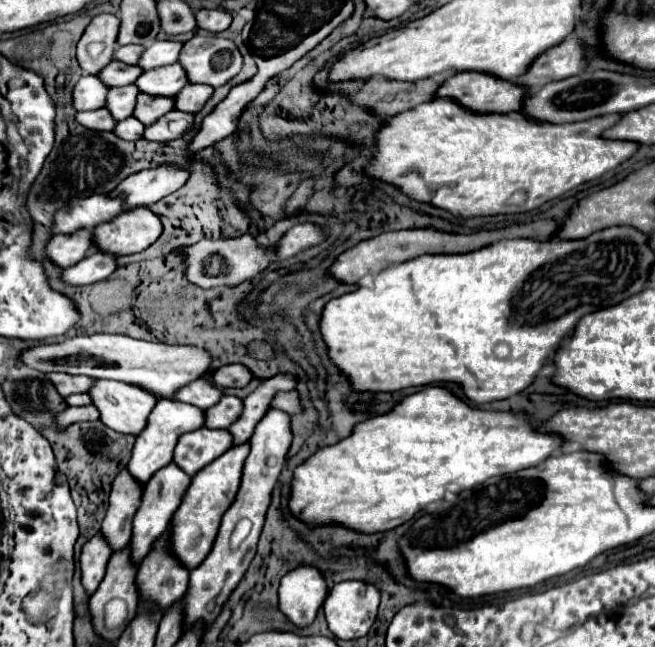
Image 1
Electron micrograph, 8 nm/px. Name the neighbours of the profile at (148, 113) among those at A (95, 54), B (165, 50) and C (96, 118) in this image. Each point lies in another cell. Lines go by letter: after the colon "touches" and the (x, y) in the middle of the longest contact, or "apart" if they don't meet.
A: apart
B: apart
C: apart

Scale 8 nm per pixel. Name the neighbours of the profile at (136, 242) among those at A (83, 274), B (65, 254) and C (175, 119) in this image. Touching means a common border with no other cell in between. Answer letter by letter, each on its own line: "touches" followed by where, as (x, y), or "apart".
A: touches (105, 253)
B: touches (91, 241)
C: apart

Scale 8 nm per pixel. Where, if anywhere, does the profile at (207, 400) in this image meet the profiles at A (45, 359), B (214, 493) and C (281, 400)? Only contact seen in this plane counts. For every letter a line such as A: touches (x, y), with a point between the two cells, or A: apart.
A: touches (184, 385)
B: apart
C: apart

